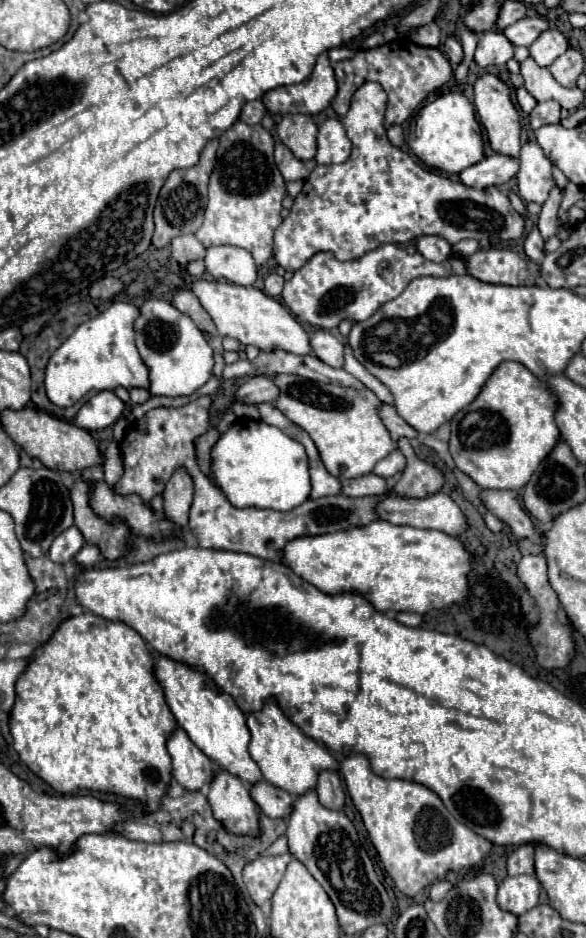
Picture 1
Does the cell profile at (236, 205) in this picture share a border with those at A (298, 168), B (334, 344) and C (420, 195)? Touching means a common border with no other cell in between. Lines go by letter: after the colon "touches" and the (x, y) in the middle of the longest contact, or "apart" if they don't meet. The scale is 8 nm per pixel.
A: touches (276, 163)
B: apart
C: touches (272, 236)

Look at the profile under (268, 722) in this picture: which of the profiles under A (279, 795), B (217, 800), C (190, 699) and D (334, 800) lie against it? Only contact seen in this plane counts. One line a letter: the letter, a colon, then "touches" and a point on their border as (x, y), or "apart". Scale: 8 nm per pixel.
A: touches (278, 786)
B: apart
C: touches (248, 747)
D: touches (323, 770)

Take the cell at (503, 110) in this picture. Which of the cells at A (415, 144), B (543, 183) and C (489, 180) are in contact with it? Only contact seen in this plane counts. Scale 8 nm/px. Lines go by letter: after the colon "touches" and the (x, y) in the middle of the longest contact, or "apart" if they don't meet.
A: touches (477, 118)
B: touches (519, 149)
C: touches (506, 154)

